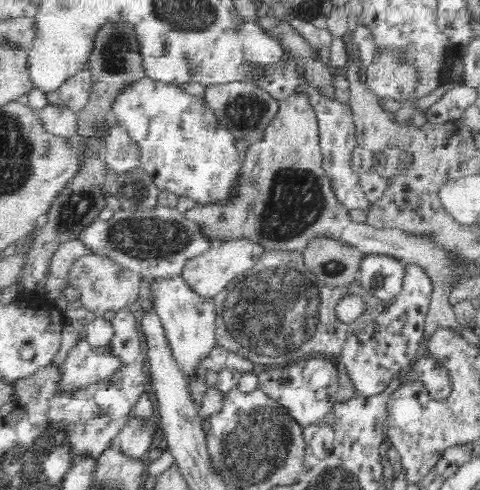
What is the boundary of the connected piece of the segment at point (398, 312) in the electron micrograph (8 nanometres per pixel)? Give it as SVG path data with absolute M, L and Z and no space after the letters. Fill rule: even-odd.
M406 265L402 291L391 301L377 323L368 325L360 337L350 337L345 344L340 364L355 388L356 395L368 397L381 393L394 378L400 378L412 369L412 363L421 355L419 339L430 303L431 285L421 269Z

